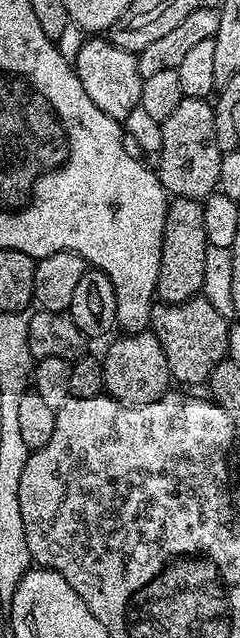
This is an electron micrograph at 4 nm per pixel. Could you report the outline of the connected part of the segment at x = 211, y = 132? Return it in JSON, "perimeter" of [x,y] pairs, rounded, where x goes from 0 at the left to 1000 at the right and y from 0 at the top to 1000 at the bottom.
{"perimeter":[[[767,154],[704,188],[671,193],[671,238],[654,245],[663,285],[713,310],[858,313],[900,303],[929,237],[904,232],[896,168],[858,154]]]}

